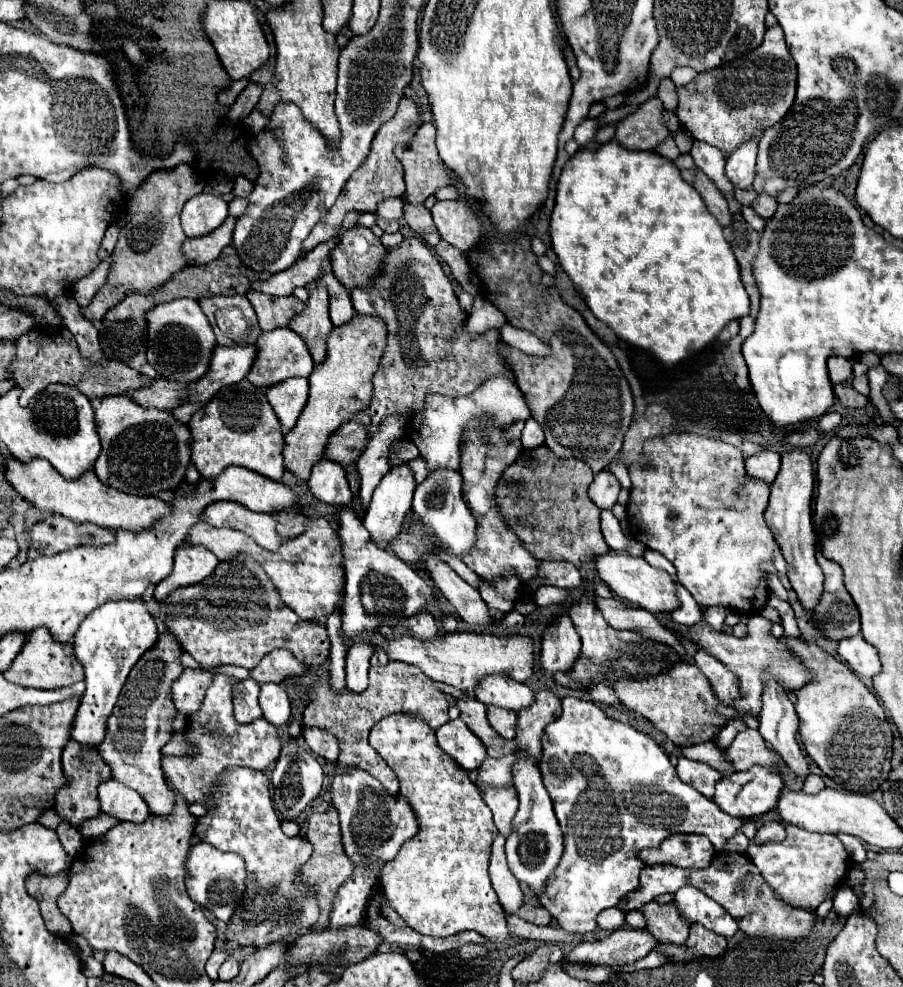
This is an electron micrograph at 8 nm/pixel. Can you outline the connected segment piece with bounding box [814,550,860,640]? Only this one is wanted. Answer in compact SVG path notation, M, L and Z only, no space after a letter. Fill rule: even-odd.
M820 550L816 552L816 559L826 576L822 600L814 608L816 624L824 630L824 634L830 640L856 636L860 632L860 616L852 596L844 586L840 564L824 558Z

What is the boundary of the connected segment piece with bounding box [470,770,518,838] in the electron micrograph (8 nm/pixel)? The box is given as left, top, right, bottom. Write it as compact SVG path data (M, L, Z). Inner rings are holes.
M478 770L470 772L470 780L478 786L482 800L494 814L494 824L498 832L508 838L512 832L512 820L518 810L518 792L514 786L504 786L504 788L492 788L492 786L480 786L478 782Z

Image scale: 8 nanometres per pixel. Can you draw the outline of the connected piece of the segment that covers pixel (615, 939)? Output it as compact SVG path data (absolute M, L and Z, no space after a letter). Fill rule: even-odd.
M618 928L598 942L582 942L568 956L568 962L590 962L592 966L622 966L644 958L656 948L656 938L648 928Z

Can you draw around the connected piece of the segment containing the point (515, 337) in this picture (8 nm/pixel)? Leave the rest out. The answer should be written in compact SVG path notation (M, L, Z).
M506 324L504 328L500 328L502 332L502 340L514 348L518 348L520 352L524 354L530 354L530 356L548 356L548 348L550 346L544 346L544 342L536 336L532 336L528 330L520 330L512 324Z

